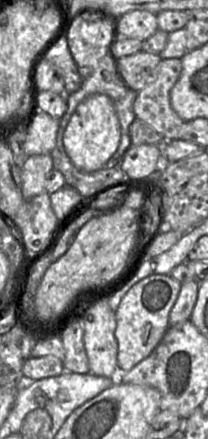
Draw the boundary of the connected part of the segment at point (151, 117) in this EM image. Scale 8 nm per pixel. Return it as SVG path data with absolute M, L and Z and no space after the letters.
M177 58L162 59L152 81L137 92L133 109L140 119L167 140L179 139L183 121L170 103L170 92L182 72L182 61Z

